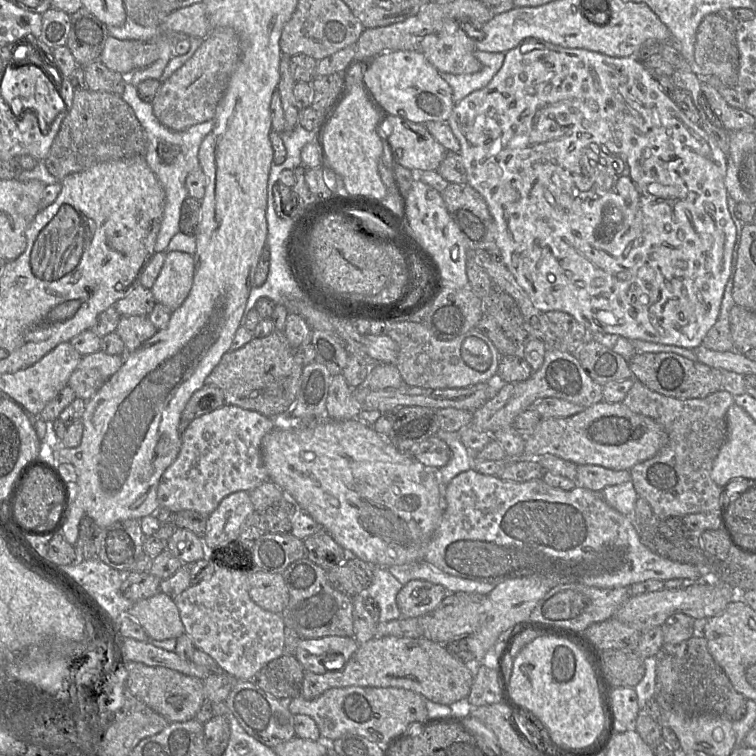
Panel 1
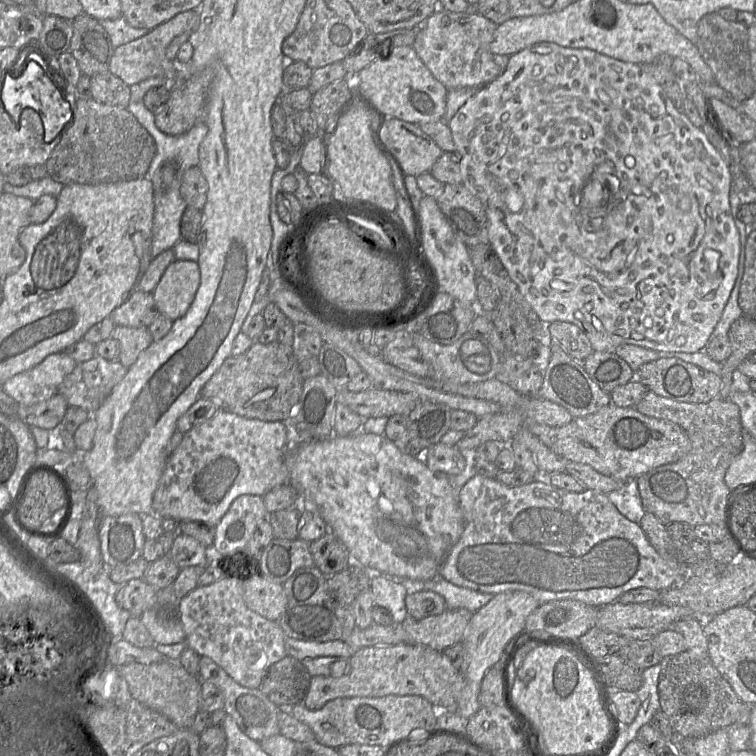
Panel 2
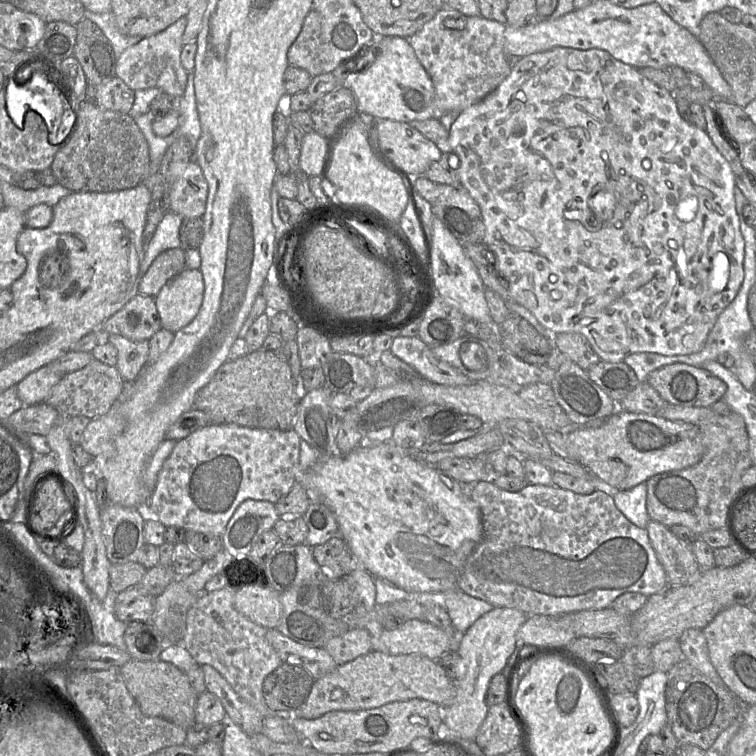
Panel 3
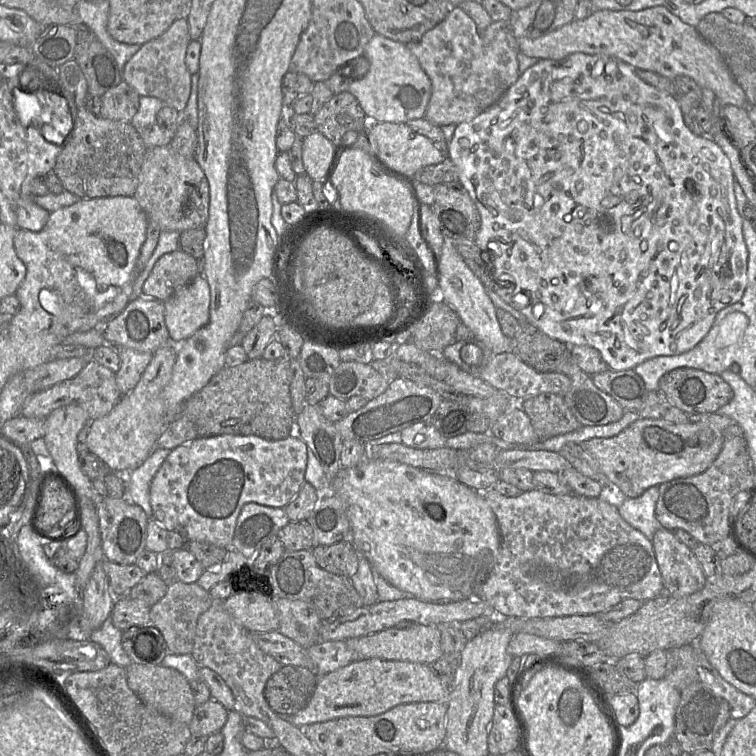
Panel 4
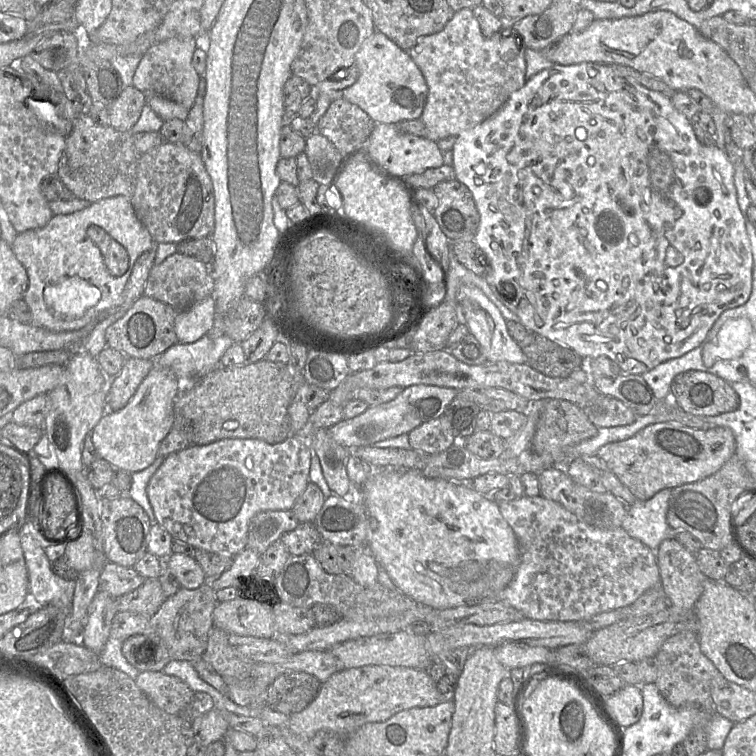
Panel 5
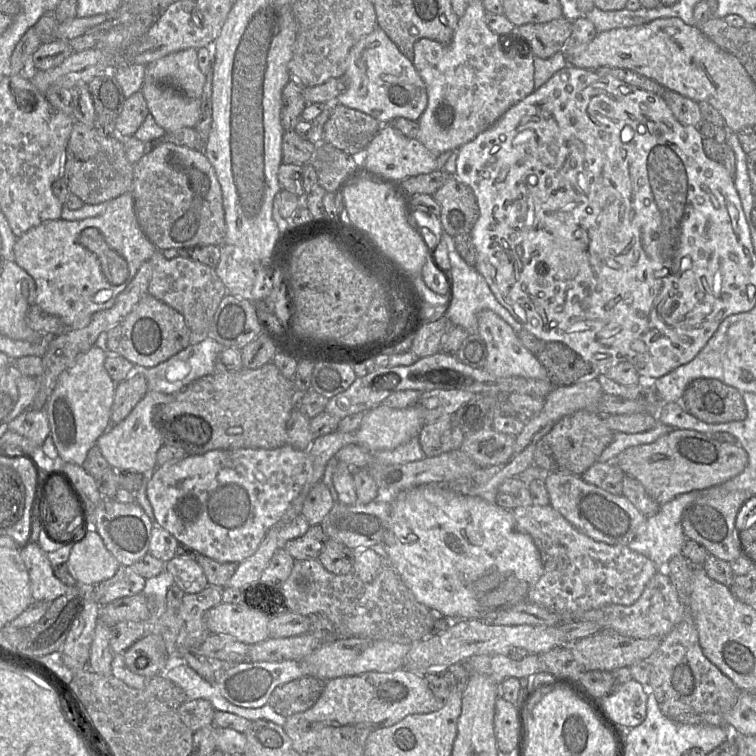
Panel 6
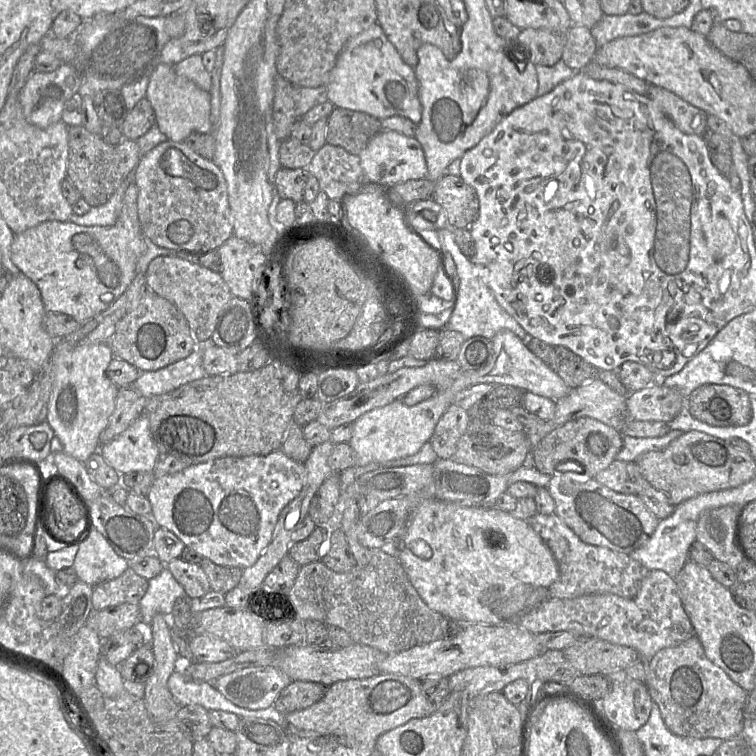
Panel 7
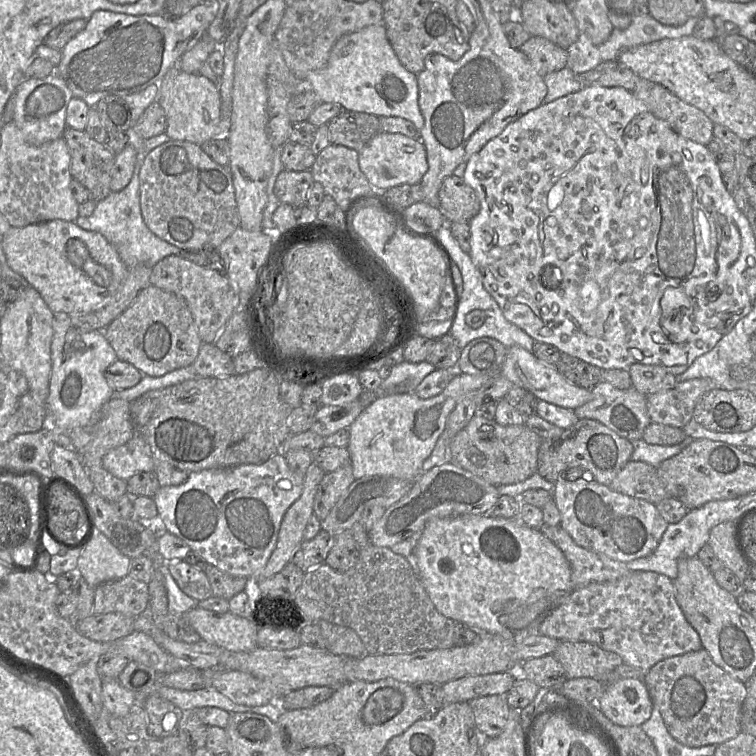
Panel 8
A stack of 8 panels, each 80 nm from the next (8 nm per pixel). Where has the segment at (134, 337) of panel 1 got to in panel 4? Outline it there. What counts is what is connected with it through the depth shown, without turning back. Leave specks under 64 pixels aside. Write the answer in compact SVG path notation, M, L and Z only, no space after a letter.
M113 346L121 360L120 368L116 372L116 383L121 395L126 395L138 383L144 370L149 365L153 353L137 351L127 347Z

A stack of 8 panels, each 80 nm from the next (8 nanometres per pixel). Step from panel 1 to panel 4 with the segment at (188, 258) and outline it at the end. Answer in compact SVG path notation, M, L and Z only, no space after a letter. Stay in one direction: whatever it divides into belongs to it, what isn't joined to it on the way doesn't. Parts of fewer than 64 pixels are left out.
M199 274L190 284L180 287L163 304L165 324L171 342L182 342L210 318L210 288L204 275Z

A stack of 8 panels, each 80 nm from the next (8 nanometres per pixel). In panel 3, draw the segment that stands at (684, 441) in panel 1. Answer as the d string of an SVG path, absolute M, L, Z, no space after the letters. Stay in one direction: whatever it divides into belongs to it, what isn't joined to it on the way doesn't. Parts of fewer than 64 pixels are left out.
M669 403L658 412L657 417L697 426L702 435L704 454L699 463L692 467L657 474L646 481L646 508L650 519L668 528L674 525L685 526L698 537L711 530L726 529L729 503L737 491L749 486L743 486L741 479L744 472L753 465L750 455L749 438L743 418L733 411L727 415L720 415L711 408L682 407Z

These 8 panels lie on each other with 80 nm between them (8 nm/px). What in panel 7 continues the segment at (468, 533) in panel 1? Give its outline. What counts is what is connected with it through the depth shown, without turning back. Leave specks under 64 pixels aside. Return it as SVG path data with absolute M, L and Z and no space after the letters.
M535 514L526 520L553 553L559 568L558 579L550 586L550 598L572 599L590 594L614 594L632 599L649 571L628 554L584 543L557 514Z

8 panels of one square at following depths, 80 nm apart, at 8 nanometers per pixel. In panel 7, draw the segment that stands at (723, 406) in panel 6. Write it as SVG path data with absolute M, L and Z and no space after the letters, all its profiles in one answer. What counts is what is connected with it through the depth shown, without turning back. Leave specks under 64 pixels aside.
M706 384L686 398L686 407L696 420L714 427L740 427L750 423L750 396L728 385Z

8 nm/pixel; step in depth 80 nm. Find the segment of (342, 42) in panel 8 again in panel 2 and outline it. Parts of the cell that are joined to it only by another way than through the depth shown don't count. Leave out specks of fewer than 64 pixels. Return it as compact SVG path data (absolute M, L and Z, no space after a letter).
M412 46L398 47L388 57L375 60L362 69L351 83L356 98L385 118L420 125L442 120L446 111L448 89L433 76Z

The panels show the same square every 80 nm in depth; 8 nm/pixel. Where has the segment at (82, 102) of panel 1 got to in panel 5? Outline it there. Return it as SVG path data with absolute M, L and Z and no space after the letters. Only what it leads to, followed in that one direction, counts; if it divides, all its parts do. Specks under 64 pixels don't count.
M89 114L78 115L66 138L57 176L76 198L90 203L119 195L131 199L135 191L138 159L131 132L120 132L111 125L99 125Z

